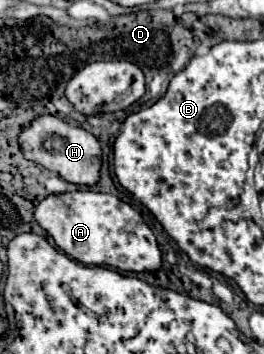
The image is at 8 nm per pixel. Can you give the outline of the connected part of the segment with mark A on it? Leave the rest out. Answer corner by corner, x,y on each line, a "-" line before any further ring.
71,191
61,195
49,195
35,207
35,219
55,239
57,247
79,263
115,267
115,249
117,249
119,271
155,273
161,269
163,253
157,245
153,231
147,227
139,211
135,211
129,203
119,201
115,195
93,193
93,191
89,193

